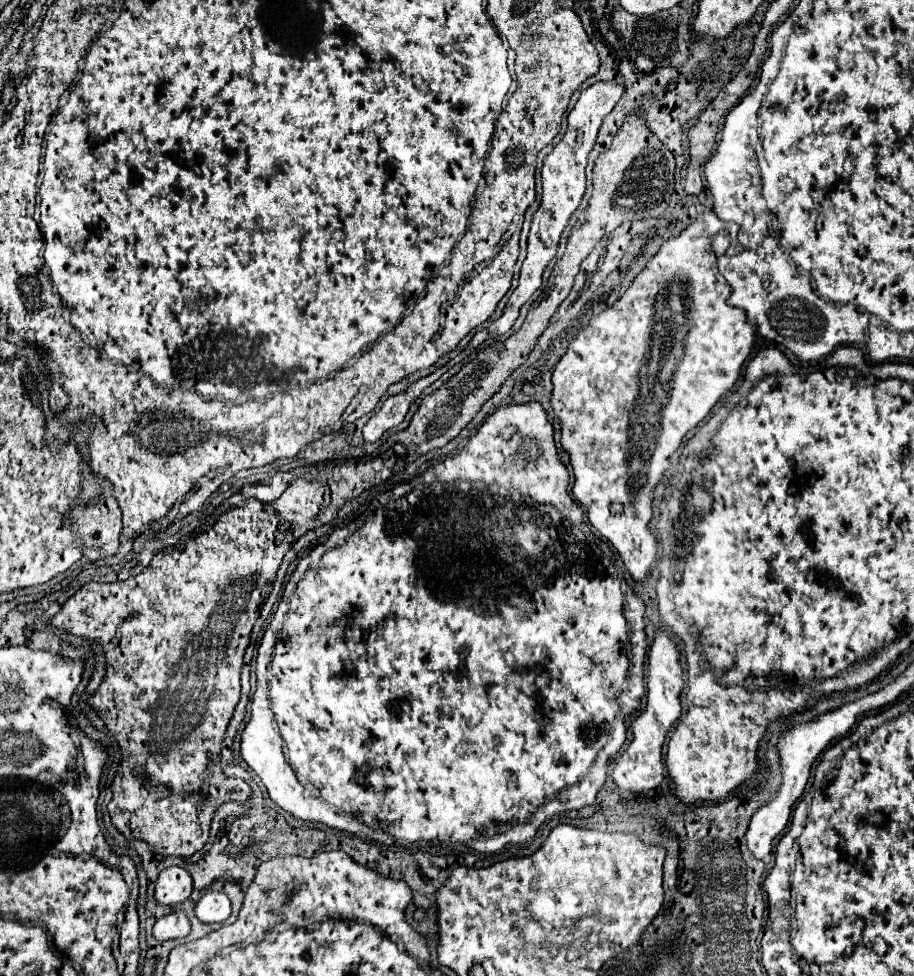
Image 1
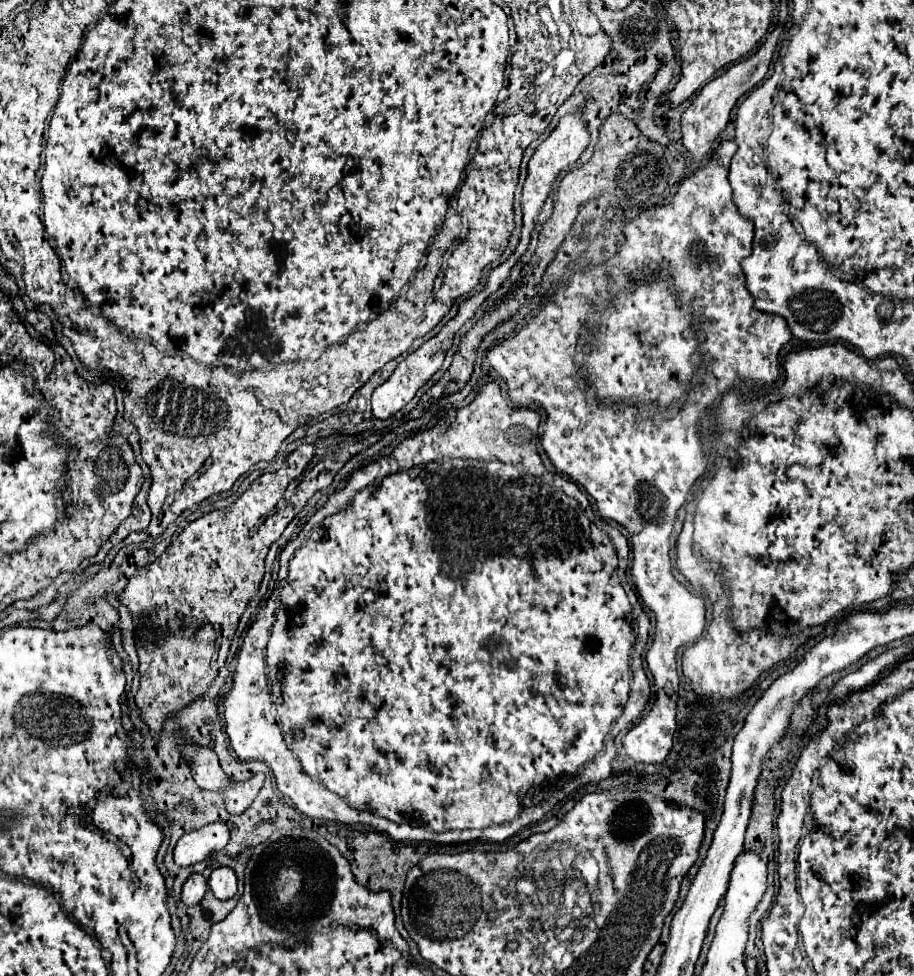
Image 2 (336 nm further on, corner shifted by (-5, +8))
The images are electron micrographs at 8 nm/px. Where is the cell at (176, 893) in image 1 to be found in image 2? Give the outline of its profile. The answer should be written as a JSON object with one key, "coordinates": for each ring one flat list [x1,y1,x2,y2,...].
{"coordinates":[[212,822,208,826,186,832,174,848,174,860,178,866,192,866,202,862,210,854,222,850,228,844,228,838,230,830,224,822]]}

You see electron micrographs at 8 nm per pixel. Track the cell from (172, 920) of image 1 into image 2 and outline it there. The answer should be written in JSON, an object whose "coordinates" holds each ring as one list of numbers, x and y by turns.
{"coordinates":[[190,874,190,878,182,884,182,902,186,906,194,906,204,898,206,878,202,874]]}

